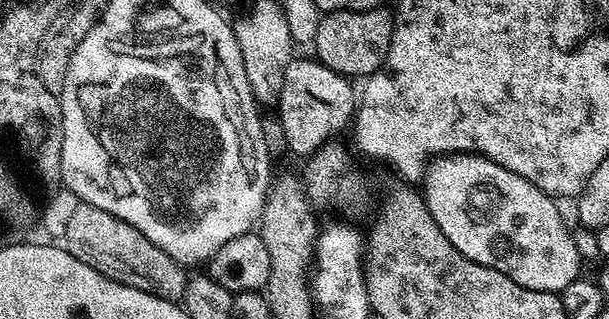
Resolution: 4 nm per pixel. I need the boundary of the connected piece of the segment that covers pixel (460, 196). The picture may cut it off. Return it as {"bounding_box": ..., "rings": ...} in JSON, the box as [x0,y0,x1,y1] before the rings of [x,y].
{"bounding_box":[425,154,584,294],"rings":[[[451,154],[435,157],[427,165],[425,186],[426,207],[432,212],[432,220],[436,220],[440,232],[452,240],[452,248],[468,256],[468,260],[504,272],[504,276],[516,280],[516,284],[524,288],[553,294],[558,294],[580,277],[581,270],[578,269],[584,266],[584,261],[577,254],[571,227],[566,227],[558,211],[559,203],[536,188],[536,184],[516,176],[516,172],[508,172],[508,168],[496,164],[485,154]]]}

